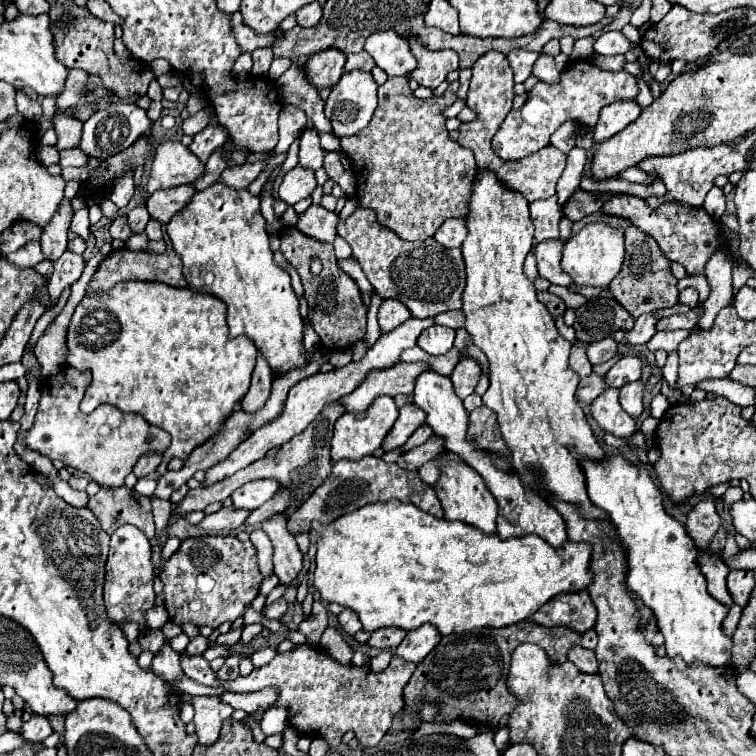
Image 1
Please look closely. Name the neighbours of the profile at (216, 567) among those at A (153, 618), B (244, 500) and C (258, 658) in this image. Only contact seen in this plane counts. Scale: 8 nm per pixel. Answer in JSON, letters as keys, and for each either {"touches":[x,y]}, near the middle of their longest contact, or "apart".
{"A":{"touches":[166,610]},"B":"apart","C":"apart"}

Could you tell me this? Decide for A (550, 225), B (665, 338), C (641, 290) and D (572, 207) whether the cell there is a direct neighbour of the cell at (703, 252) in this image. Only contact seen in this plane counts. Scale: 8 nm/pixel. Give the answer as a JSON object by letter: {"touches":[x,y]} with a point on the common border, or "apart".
{"A":"apart","B":"apart","C":{"touches":[655,240]},"D":{"touches":[597,198]}}

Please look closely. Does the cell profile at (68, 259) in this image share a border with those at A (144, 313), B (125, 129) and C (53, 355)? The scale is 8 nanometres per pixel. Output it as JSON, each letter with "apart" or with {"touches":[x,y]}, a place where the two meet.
{"A":"apart","B":"apart","C":{"touches":[80,276]}}

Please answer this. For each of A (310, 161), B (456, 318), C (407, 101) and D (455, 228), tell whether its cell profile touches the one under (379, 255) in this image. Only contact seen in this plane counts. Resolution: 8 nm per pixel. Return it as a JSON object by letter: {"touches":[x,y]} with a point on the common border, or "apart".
{"A":"apart","B":{"touches":[448,310]},"C":{"touches":[389,228]},"D":{"touches":[443,245]}}

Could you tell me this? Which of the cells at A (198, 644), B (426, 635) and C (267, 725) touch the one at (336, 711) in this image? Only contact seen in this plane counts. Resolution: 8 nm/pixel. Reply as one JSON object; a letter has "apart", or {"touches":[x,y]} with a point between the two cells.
{"A":{"touches":[191,655]},"B":{"touches":[405,660]},"C":{"touches":[285,710]}}

